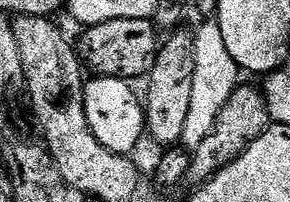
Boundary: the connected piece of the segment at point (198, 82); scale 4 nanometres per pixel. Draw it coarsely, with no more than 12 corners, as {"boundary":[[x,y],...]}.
{"boundary":[[217,19],[194,32],[192,110],[181,147],[212,134],[239,87]]}

